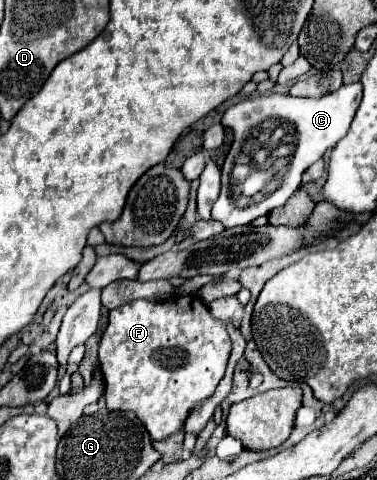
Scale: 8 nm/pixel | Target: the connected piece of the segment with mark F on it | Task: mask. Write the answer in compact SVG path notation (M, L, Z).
M176 295L166 301L136 299L110 311L108 327L100 341L98 361L104 375L104 397L110 411L132 411L144 423L154 441L164 441L182 431L186 417L214 395L224 377L230 357L230 337L226 327L212 319L206 305L196 295Z

